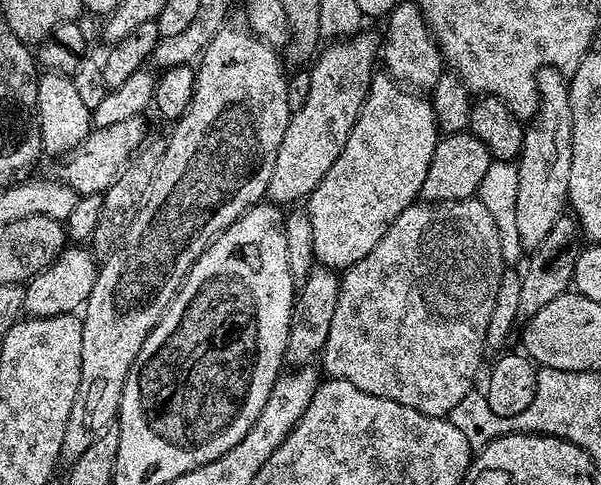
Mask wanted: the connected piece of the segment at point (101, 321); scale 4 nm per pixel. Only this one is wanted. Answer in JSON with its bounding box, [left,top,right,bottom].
[60,26,294,461]

